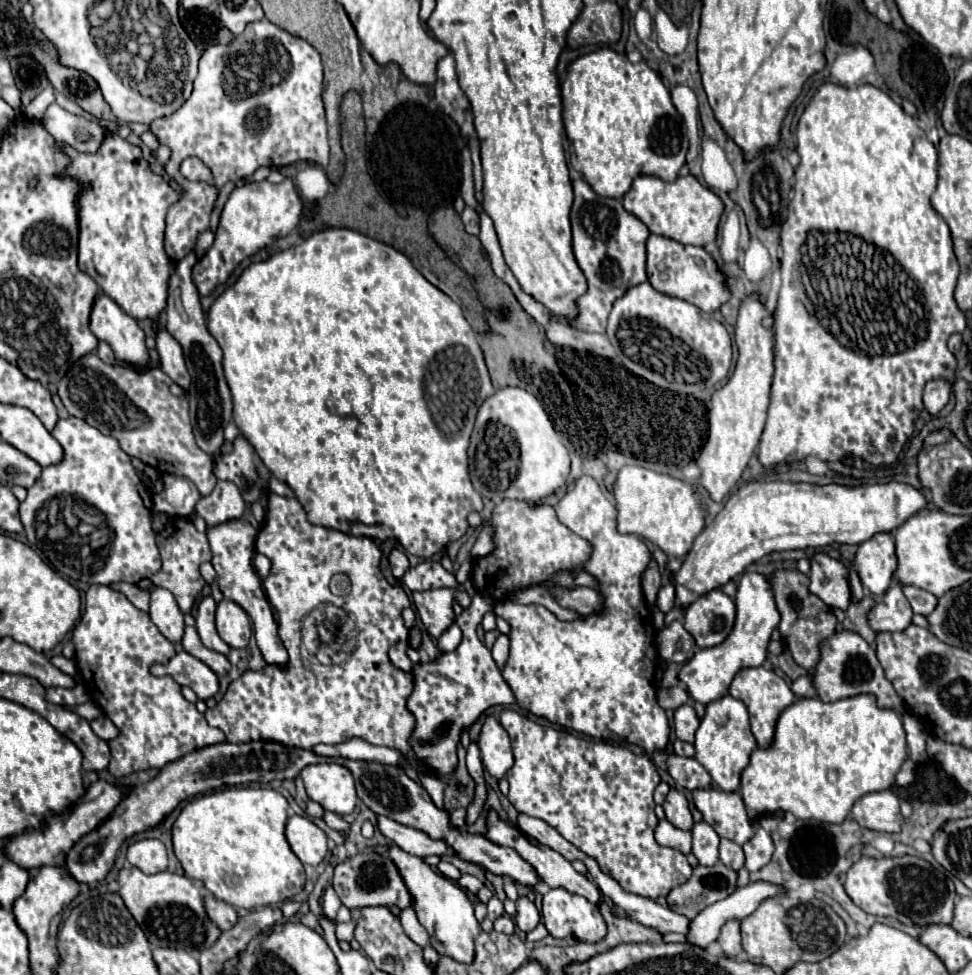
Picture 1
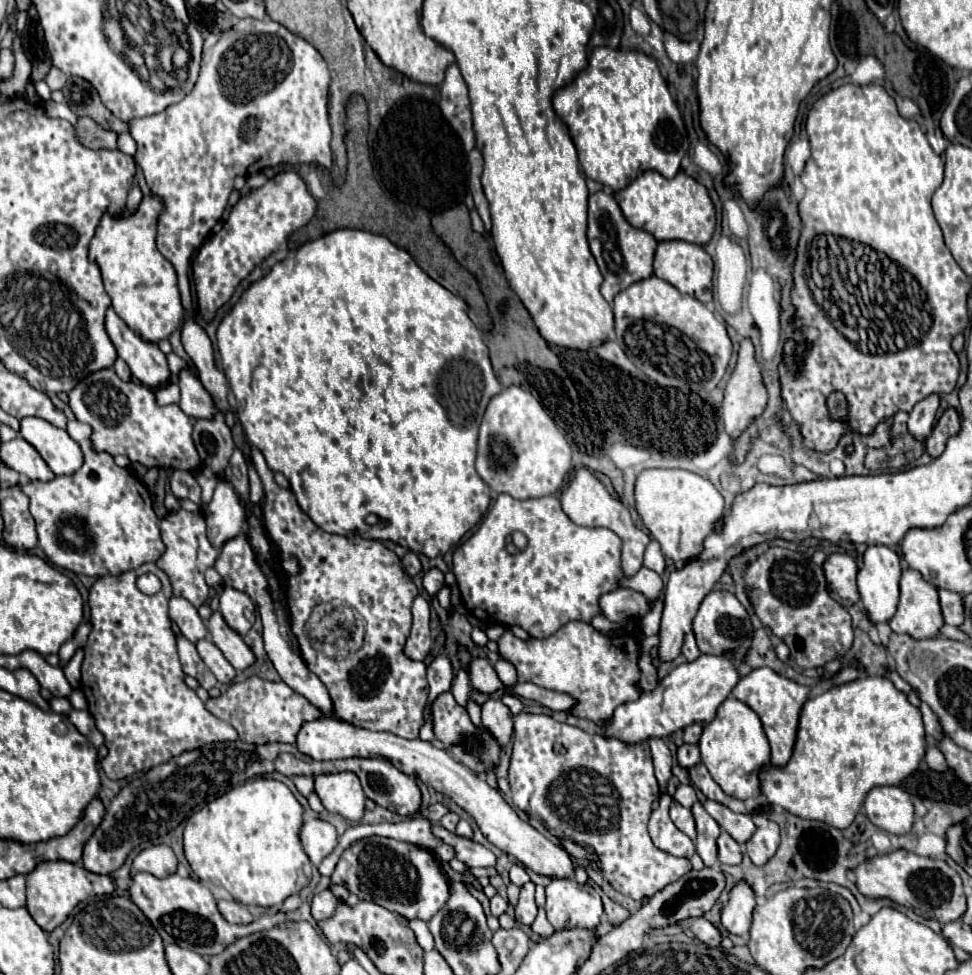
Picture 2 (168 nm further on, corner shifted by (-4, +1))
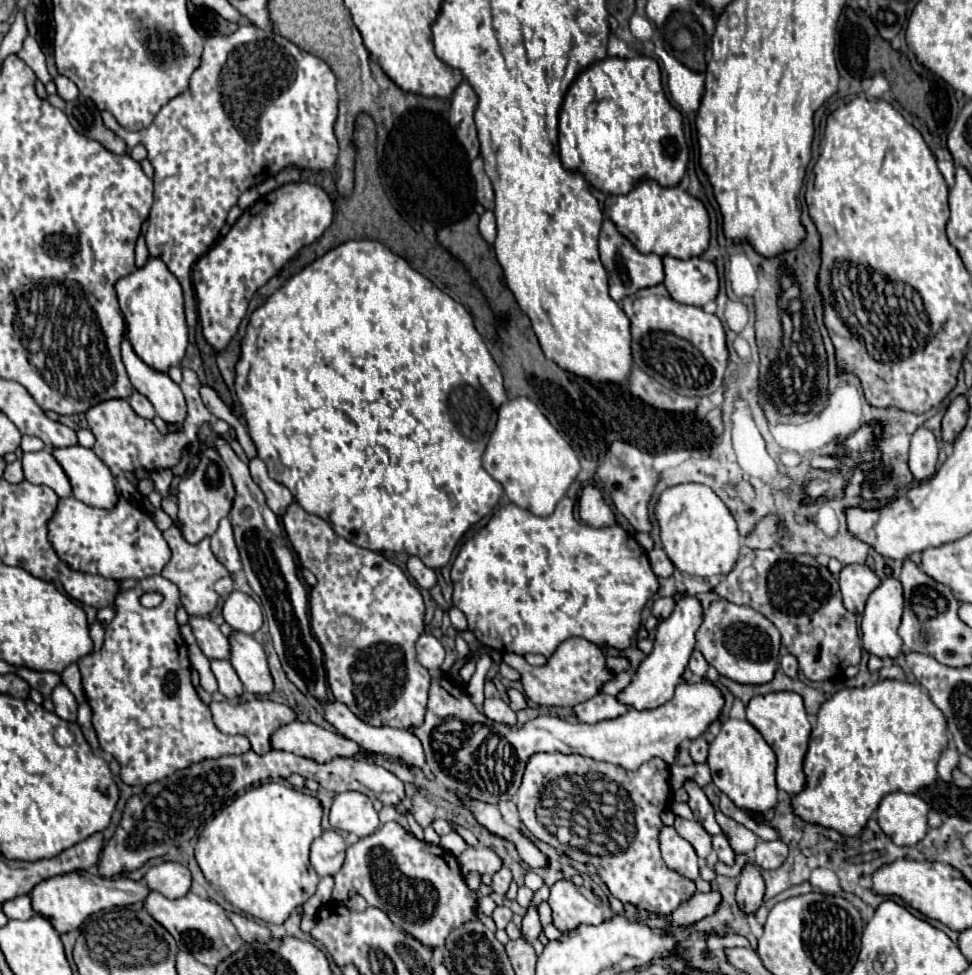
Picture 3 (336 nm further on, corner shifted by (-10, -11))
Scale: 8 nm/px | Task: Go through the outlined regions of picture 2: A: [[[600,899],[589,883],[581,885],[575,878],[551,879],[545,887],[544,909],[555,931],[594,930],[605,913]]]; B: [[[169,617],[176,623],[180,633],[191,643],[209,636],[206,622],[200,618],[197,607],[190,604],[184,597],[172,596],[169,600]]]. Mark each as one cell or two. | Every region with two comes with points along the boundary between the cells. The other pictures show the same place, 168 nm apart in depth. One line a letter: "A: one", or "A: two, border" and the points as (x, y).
A: one
B: one

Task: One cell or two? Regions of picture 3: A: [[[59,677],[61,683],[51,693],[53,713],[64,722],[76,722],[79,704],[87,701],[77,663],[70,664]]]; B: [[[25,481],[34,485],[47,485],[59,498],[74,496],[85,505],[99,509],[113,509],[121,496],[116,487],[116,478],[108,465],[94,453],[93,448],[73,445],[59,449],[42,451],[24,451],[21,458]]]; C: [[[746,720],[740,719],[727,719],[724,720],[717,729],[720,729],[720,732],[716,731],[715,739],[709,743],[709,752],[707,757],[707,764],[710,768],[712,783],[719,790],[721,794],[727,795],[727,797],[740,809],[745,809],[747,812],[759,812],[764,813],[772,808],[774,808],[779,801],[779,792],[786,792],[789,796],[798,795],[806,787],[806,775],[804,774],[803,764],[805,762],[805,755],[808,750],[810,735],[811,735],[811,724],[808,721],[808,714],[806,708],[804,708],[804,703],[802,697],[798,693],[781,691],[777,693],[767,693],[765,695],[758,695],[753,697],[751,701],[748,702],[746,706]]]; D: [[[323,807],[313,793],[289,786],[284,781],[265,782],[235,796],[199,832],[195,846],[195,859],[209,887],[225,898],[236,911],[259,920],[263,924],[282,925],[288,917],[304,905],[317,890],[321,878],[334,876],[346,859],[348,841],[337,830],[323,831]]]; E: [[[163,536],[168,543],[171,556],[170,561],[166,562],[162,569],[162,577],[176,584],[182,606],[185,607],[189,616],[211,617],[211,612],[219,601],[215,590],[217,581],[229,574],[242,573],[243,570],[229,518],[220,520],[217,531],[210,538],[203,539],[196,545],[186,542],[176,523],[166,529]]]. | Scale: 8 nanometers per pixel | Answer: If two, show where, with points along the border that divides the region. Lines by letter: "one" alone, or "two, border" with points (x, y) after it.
A: two, border (61, 681), (71, 692), (78, 704)
B: two, border (53, 450), (53, 456), (65, 472), (73, 495)
C: two, border (746, 720), (758, 731), (775, 755), (775, 784), (779, 791)
D: two, border (323, 831), (311, 843), (308, 854), (309, 863), (321, 877)
E: two, border (210, 538), (210, 547), (213, 555), (229, 573)

